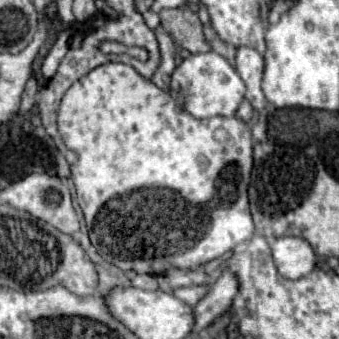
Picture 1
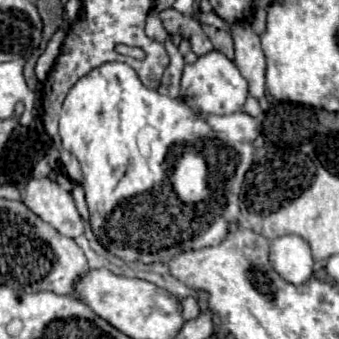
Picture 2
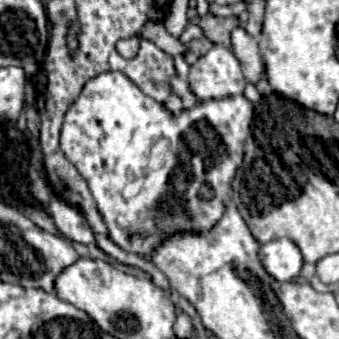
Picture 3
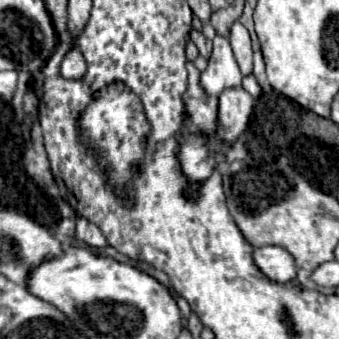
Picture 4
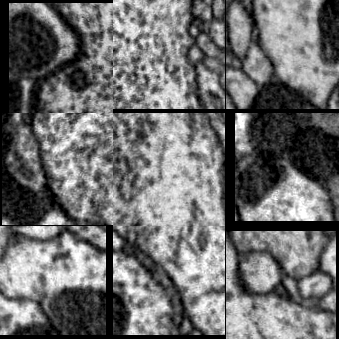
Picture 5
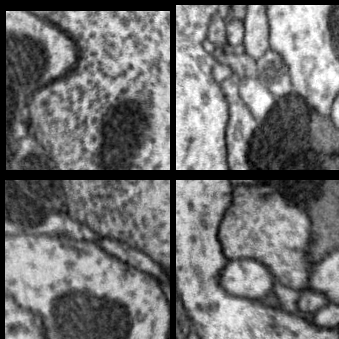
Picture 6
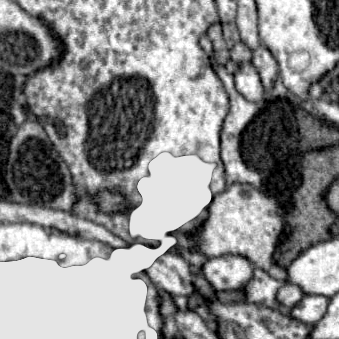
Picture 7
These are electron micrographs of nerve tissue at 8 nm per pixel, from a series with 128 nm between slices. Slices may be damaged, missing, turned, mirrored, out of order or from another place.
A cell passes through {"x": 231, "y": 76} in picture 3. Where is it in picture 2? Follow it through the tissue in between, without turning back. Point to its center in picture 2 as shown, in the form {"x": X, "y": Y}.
{"x": 213, "y": 85}

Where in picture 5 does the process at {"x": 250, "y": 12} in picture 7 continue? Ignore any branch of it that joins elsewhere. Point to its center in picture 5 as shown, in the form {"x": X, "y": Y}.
{"x": 240, "y": 22}

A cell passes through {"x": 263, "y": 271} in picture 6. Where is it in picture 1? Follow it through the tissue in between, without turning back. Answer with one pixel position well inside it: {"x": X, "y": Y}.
{"x": 294, "y": 257}

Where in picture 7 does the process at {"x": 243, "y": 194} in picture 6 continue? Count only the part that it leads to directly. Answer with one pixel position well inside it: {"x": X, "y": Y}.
{"x": 244, "y": 221}

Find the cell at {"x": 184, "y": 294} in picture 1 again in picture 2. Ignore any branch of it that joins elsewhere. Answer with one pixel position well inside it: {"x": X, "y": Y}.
{"x": 192, "y": 310}

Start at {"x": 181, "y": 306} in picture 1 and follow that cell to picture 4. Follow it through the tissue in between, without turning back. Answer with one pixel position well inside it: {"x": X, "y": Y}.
{"x": 117, "y": 304}

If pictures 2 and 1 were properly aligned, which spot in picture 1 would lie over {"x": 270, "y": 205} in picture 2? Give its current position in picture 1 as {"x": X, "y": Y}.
{"x": 268, "y": 207}

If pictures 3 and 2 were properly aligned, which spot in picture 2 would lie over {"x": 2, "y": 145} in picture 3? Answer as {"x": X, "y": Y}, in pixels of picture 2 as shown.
{"x": 6, "y": 139}

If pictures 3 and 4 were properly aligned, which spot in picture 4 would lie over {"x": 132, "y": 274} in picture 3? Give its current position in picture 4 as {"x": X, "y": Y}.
{"x": 136, "y": 275}

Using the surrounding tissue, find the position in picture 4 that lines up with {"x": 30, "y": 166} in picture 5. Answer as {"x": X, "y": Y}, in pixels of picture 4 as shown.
{"x": 43, "y": 167}

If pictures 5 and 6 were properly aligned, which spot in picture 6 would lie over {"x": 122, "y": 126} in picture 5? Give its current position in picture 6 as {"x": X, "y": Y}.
{"x": 128, "y": 135}

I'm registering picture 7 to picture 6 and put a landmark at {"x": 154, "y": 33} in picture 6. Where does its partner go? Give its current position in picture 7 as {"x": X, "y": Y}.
{"x": 146, "y": 25}

